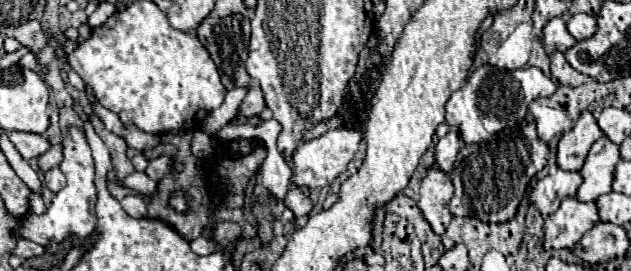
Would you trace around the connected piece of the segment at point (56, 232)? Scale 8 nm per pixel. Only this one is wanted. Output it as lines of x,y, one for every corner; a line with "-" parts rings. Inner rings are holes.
70,125
64,139
62,139
62,153
64,159
60,163
60,171
66,175
66,187
56,193
52,205
46,209
44,215
24,215
20,219
20,237
30,239
38,245
46,245
50,241
62,243
66,237
70,235
78,235
78,237
88,237
94,227
96,227
96,213
94,213
94,205
96,205
96,187
94,187
94,159
92,159
92,149
88,145
86,133
82,127

